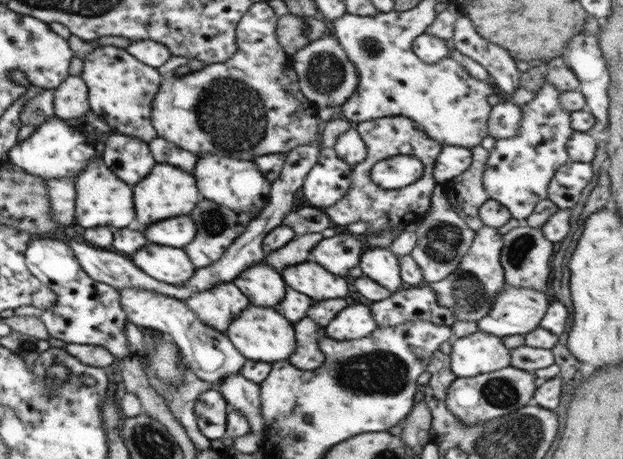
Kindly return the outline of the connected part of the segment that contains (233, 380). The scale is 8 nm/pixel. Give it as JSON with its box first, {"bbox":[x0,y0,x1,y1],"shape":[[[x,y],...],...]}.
{"bbox":[216,371,265,435],"shape":[[[239,371],[223,377],[216,389],[231,410],[236,410],[249,423],[254,435],[265,433],[265,425],[260,415],[259,384],[241,376]]]}

